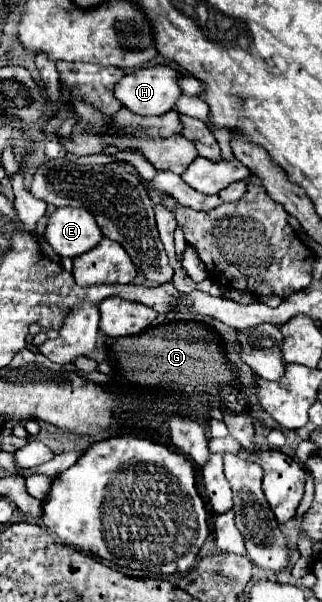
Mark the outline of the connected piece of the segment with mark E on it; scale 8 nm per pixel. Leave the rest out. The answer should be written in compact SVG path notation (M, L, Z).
M63 207L49 217L45 239L59 257L77 257L95 247L103 235L89 211Z

